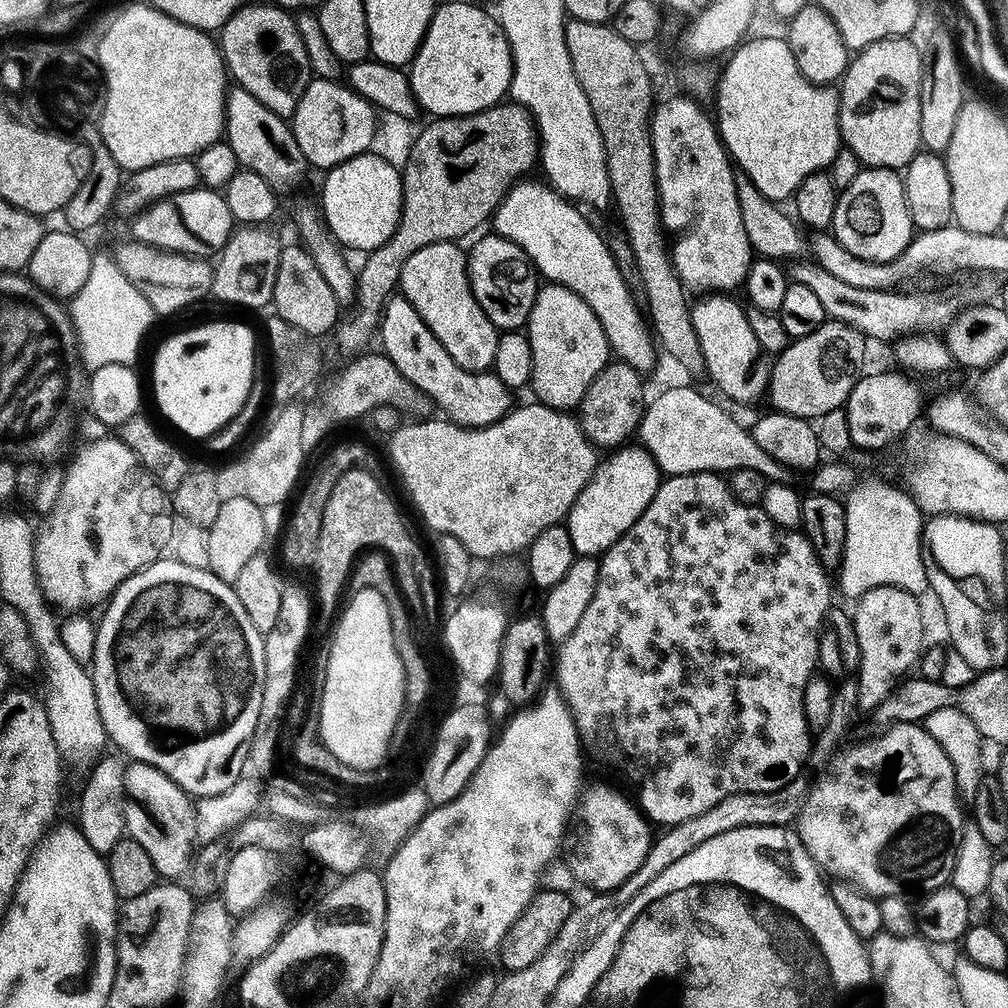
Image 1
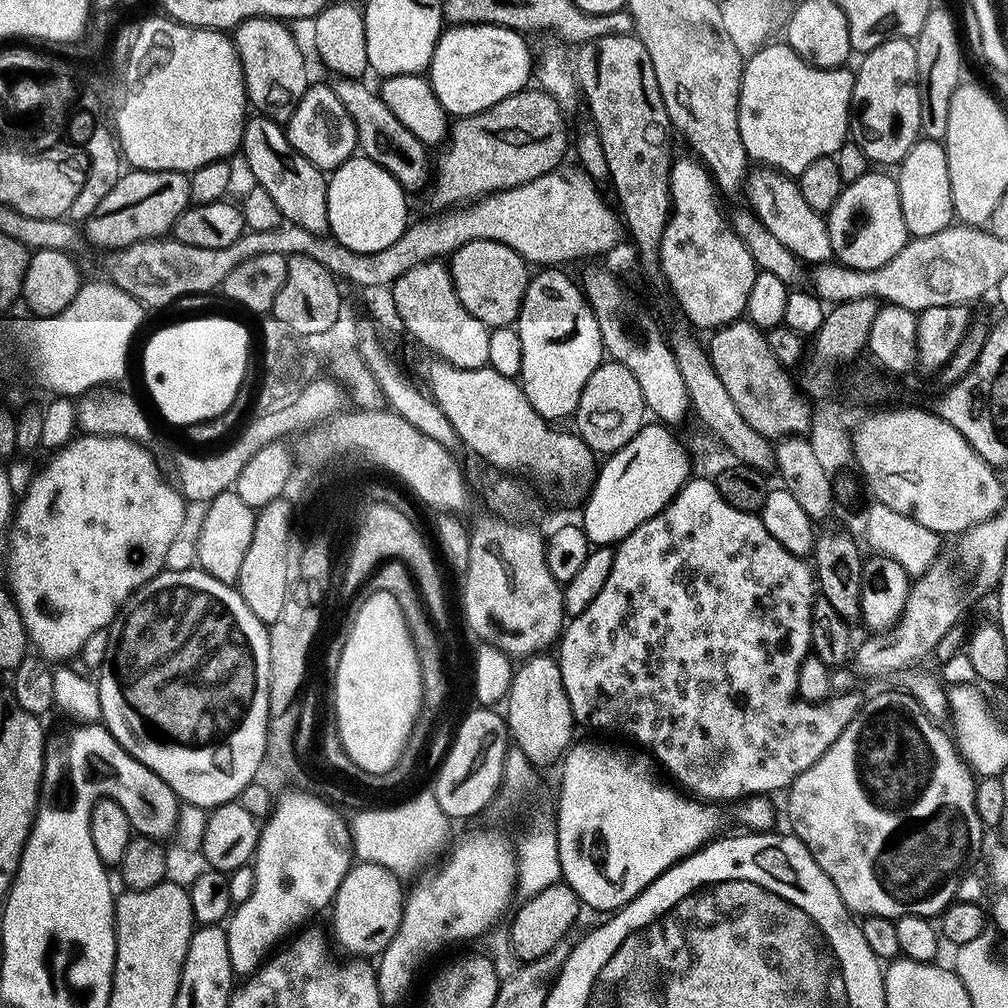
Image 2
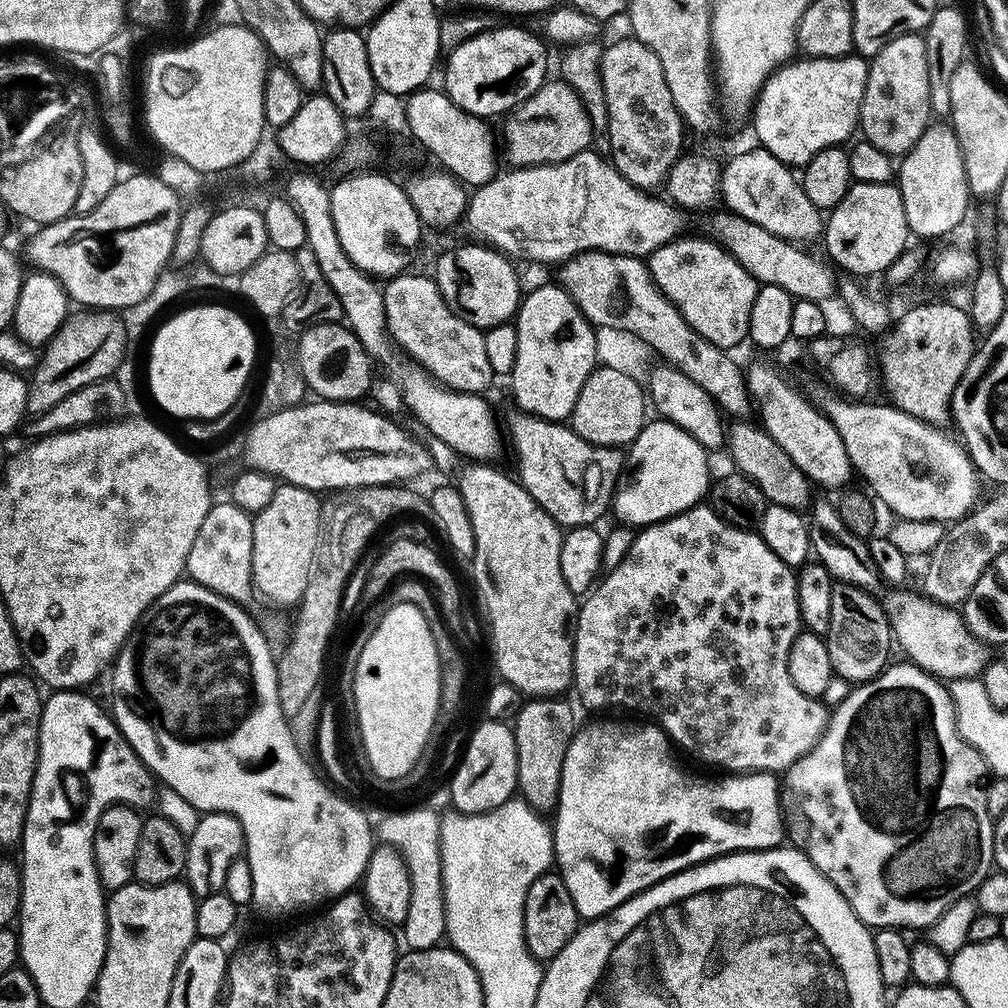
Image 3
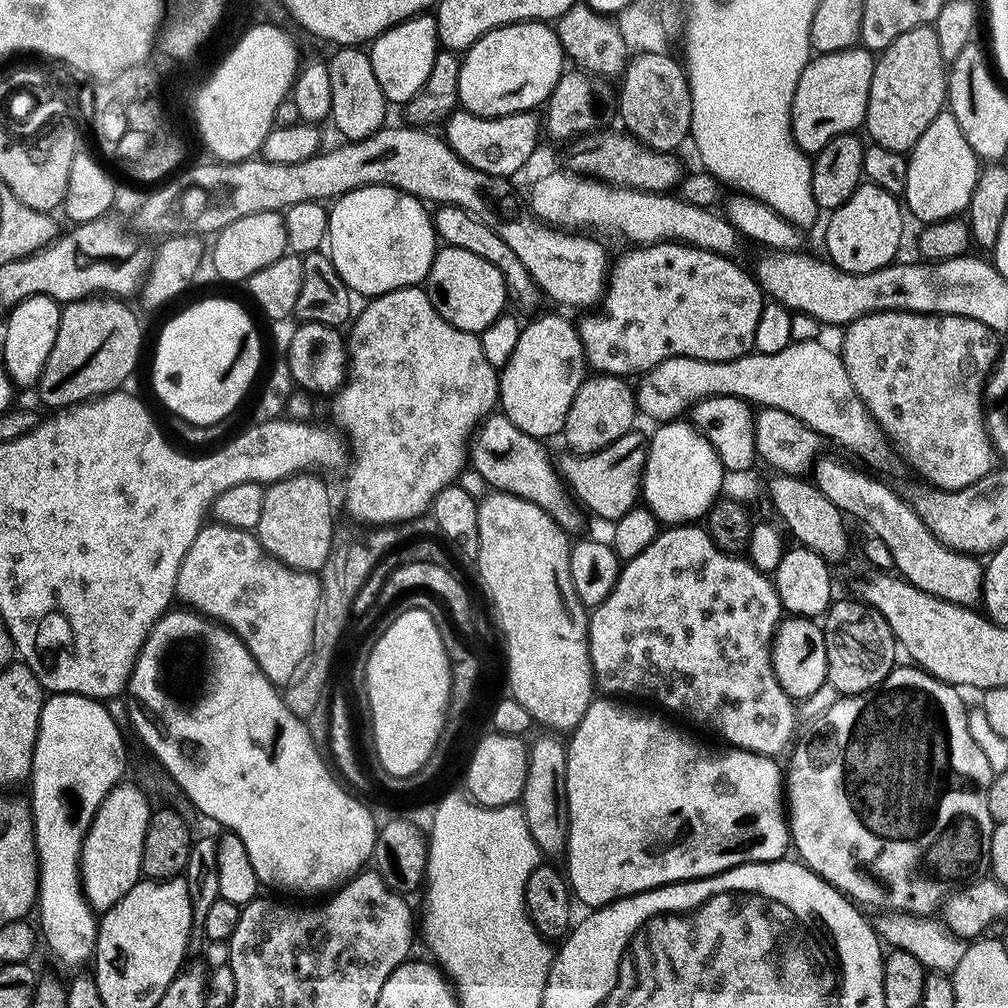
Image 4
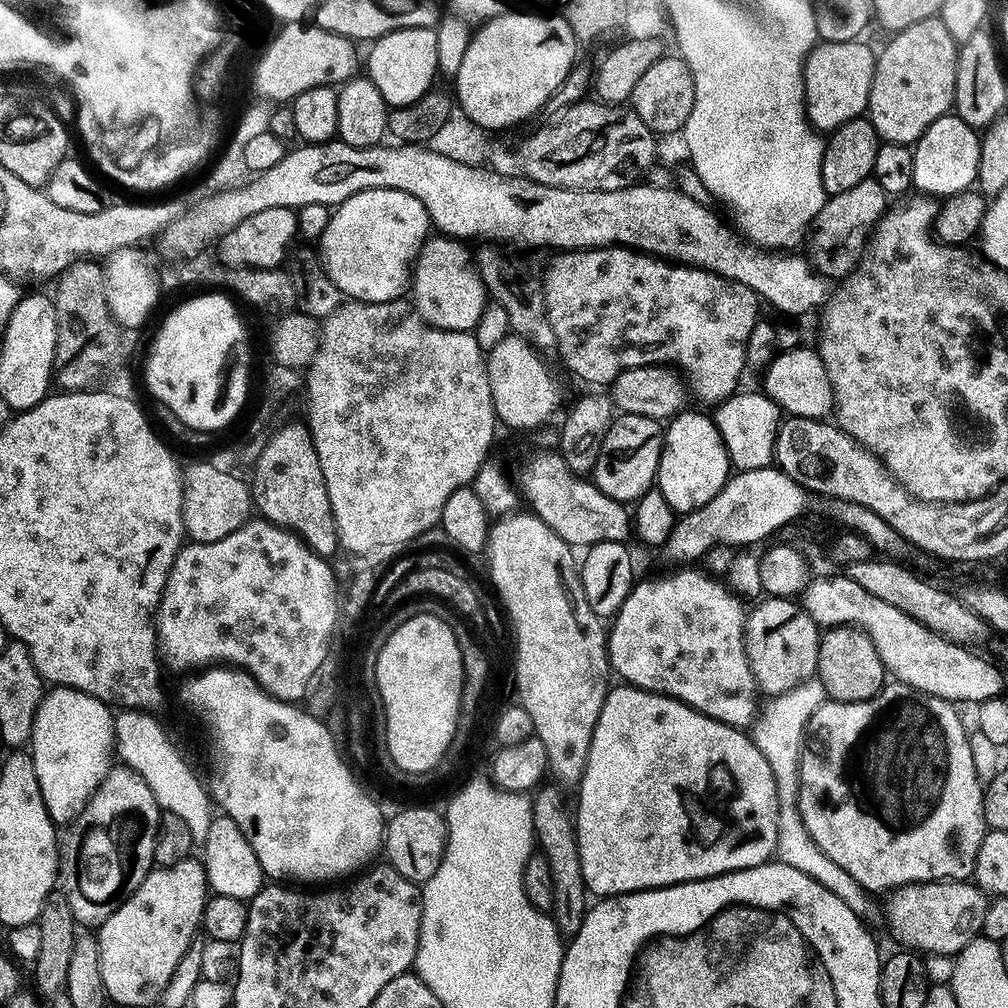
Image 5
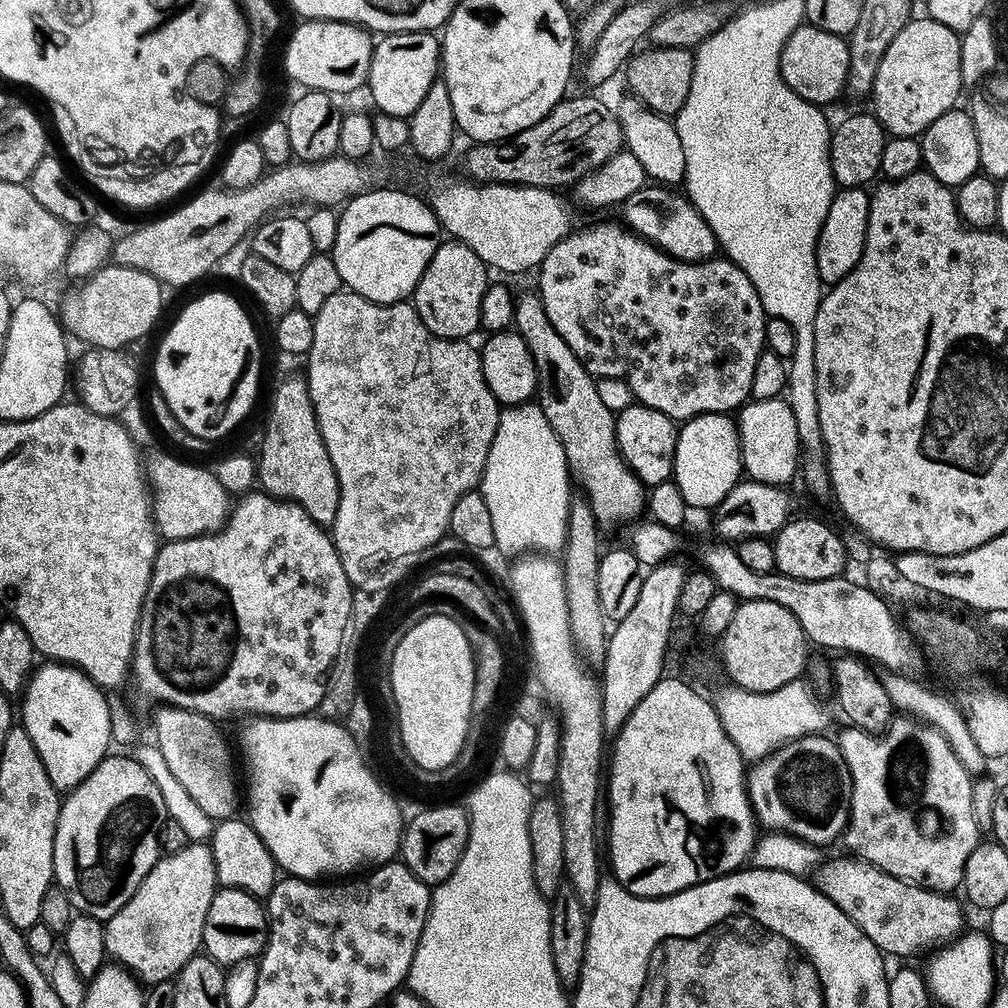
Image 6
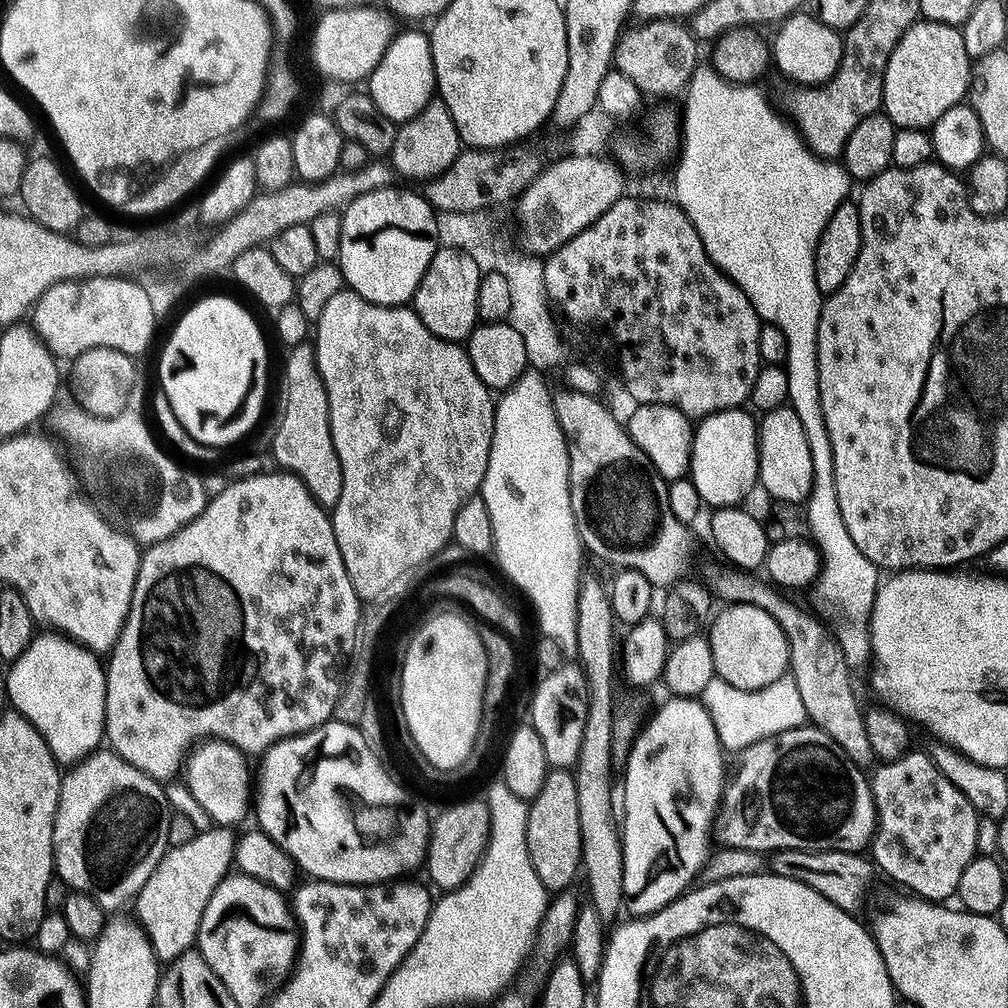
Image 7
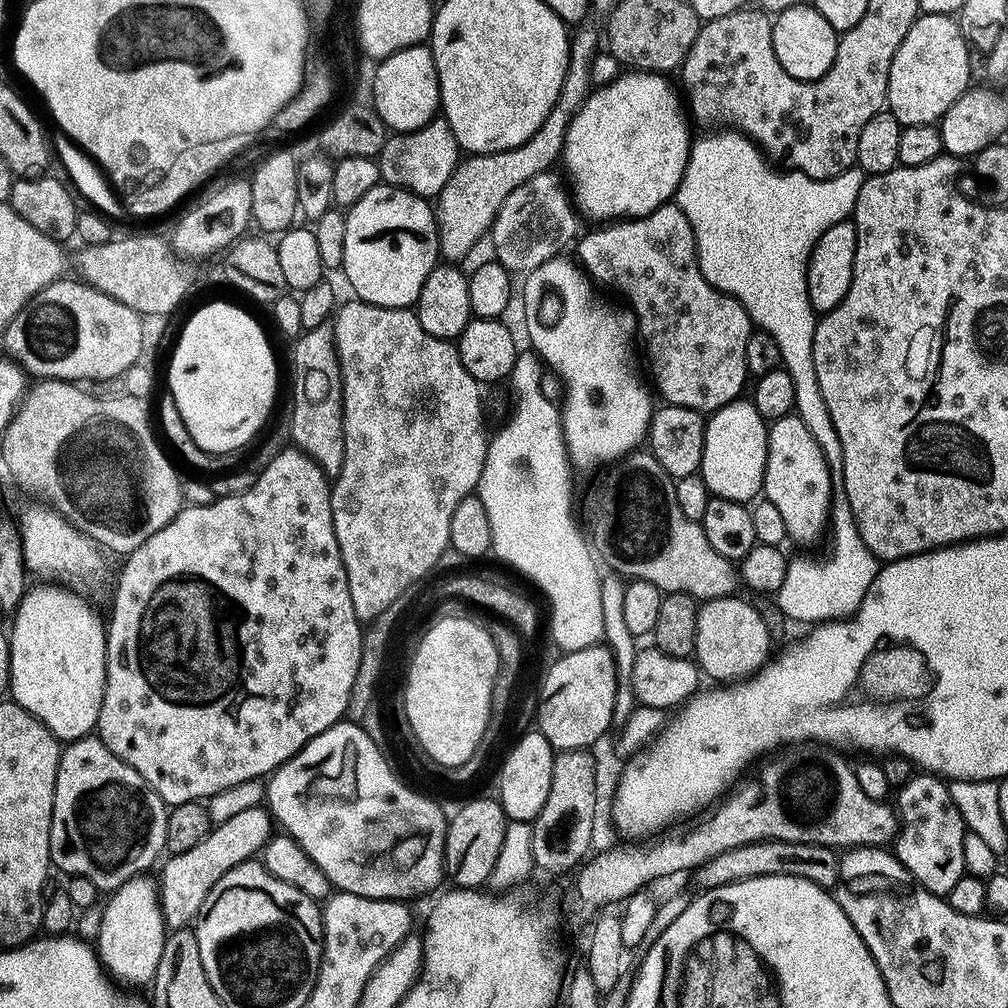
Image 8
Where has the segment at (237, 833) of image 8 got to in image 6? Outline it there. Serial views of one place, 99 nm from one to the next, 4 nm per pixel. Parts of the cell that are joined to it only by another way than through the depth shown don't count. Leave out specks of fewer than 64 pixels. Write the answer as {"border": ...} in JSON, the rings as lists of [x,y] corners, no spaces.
{"border":[[[189,842],[177,852],[161,855],[156,864],[142,878],[142,886],[134,890],[134,898],[118,910],[105,923],[106,950],[113,961],[123,962],[138,977],[141,985],[153,986],[164,981],[171,981],[190,962],[192,956],[201,951],[204,942],[206,914],[210,910],[210,902],[218,891],[214,858],[211,847],[204,842]]]}

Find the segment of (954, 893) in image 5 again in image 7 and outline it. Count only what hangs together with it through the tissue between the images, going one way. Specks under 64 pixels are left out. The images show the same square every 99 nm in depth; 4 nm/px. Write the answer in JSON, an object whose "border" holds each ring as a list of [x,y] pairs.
{"border":[[[782,848],[771,853],[770,872],[773,876],[794,878],[794,882],[802,882],[806,886],[818,890],[818,894],[822,894],[822,898],[834,902],[834,906],[838,906],[844,912],[856,914],[859,913],[859,908],[863,906],[864,899],[868,896],[874,864],[867,855],[858,852],[839,852],[838,850],[811,852],[810,850]]]}

